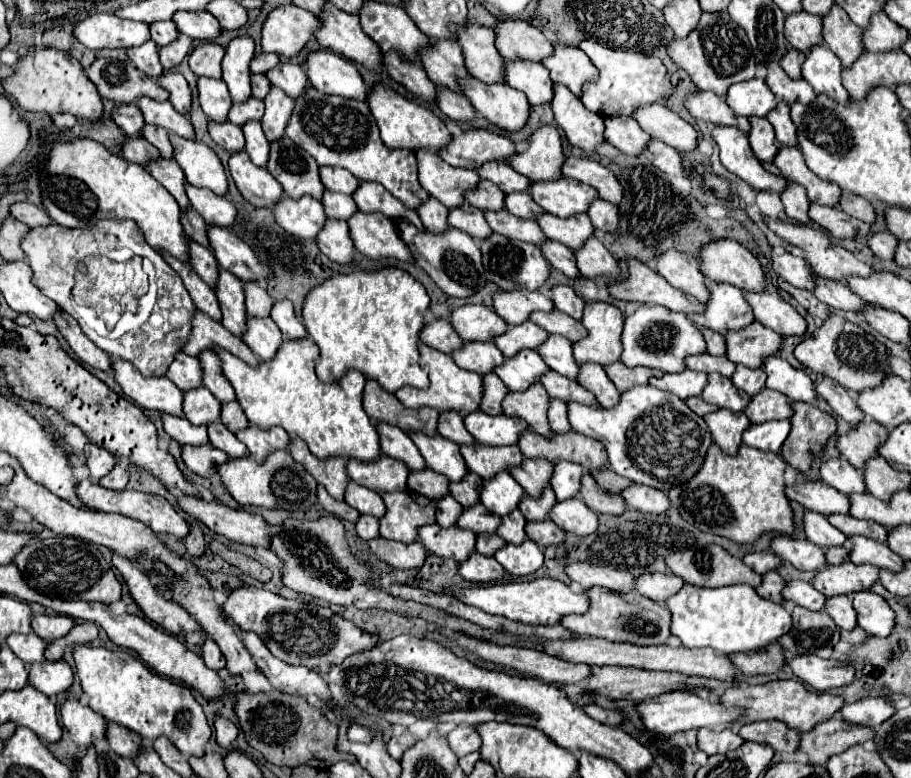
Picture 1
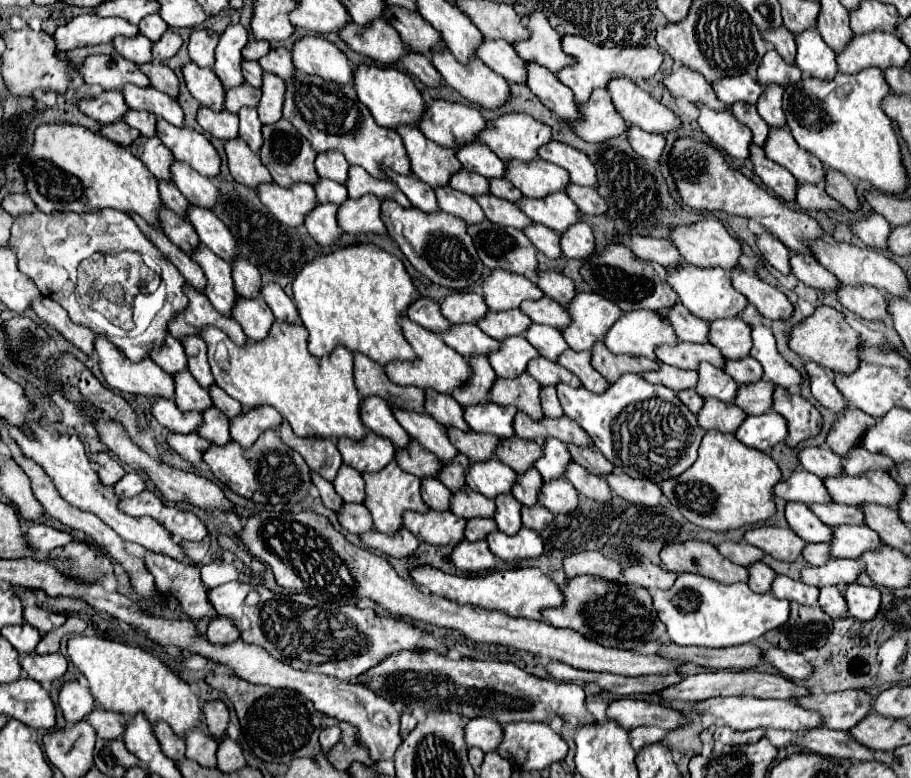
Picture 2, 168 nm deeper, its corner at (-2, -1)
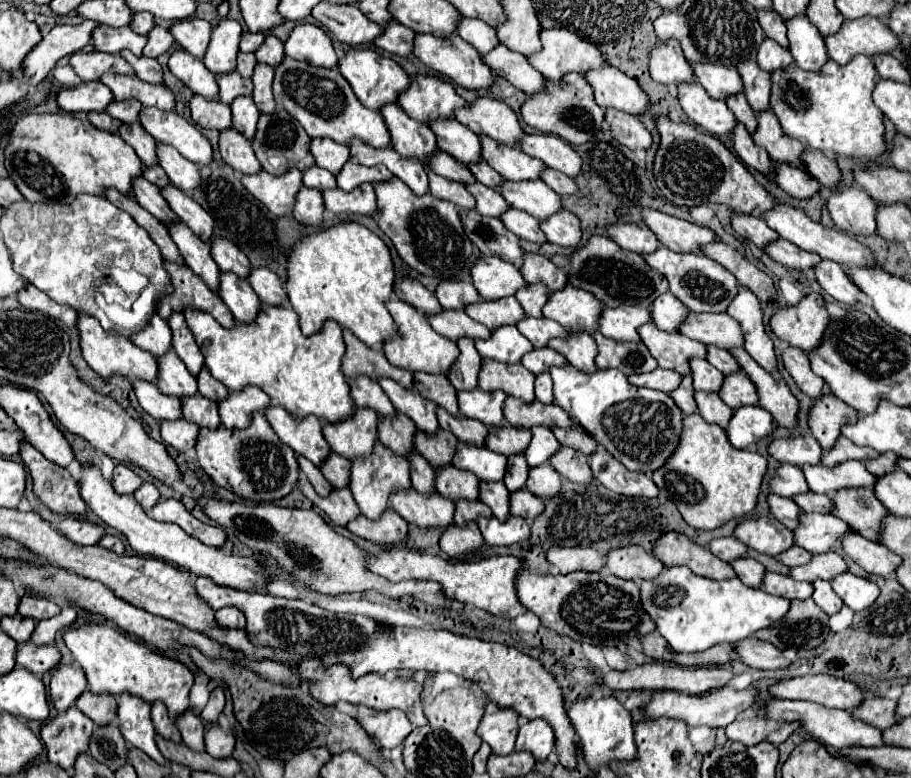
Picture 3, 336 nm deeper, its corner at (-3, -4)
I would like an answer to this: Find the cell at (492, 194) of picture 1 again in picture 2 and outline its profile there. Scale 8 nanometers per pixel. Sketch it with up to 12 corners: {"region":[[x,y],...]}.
{"region":[[475,172],[451,178],[451,188],[481,196],[489,194],[489,180]]}

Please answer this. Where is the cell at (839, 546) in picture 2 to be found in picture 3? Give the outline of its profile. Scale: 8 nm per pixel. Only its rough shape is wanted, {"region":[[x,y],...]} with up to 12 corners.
{"region":[[800,513],[794,545],[810,553],[838,549],[842,519]]}

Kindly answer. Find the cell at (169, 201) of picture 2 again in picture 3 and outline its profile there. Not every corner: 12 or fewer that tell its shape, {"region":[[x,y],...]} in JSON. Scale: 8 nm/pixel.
{"region":[[144,165],[144,177],[158,185],[166,187],[168,175],[158,165]]}

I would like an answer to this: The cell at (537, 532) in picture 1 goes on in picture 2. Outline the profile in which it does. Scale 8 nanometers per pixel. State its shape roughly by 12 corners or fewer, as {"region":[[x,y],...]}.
{"region":[[541,504],[523,508],[523,526],[543,532],[553,522],[553,514]]}

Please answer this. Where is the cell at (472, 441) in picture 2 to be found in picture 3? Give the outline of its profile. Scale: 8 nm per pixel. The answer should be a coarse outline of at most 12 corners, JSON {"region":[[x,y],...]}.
{"region":[[436,409],[438,423],[460,441],[484,445],[486,425]]}

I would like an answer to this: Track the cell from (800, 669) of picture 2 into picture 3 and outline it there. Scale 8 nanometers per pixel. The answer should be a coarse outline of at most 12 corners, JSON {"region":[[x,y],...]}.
{"region":[[756,637],[734,643],[752,669],[782,669],[788,661],[772,643]]}

